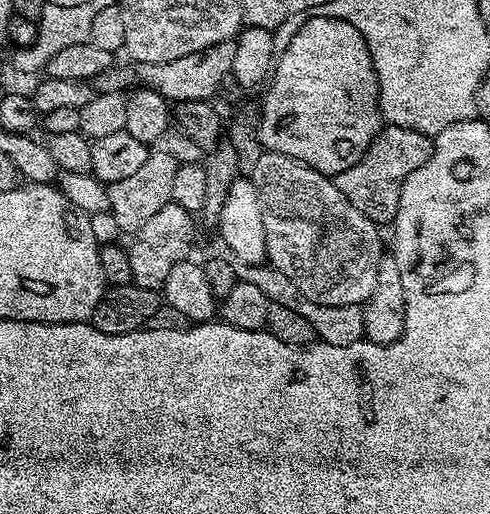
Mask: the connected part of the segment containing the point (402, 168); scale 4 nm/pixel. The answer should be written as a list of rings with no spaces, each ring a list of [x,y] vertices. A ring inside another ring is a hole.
[[[392,124],[383,127],[356,166],[340,170],[340,174],[332,179],[336,190],[340,190],[340,194],[344,194],[344,198],[348,198],[348,202],[352,202],[360,214],[368,217],[373,224],[389,225],[400,206],[400,190],[404,190],[408,174],[412,174],[412,170],[420,170],[432,153],[434,142],[429,135]]]

